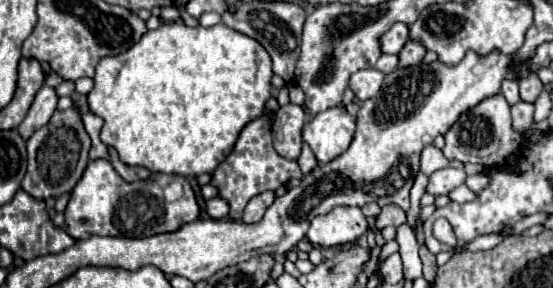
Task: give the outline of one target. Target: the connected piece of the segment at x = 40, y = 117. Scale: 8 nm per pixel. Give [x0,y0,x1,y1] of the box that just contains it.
[18,83,58,139]

